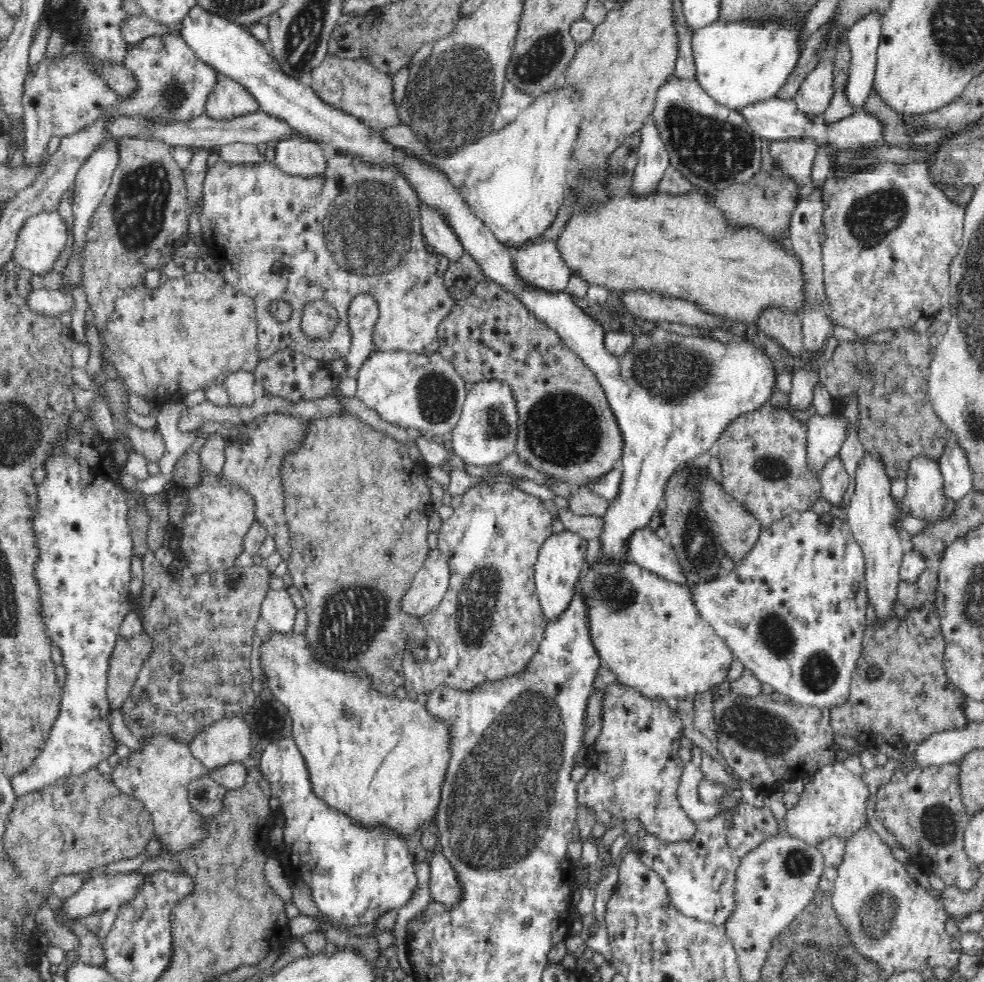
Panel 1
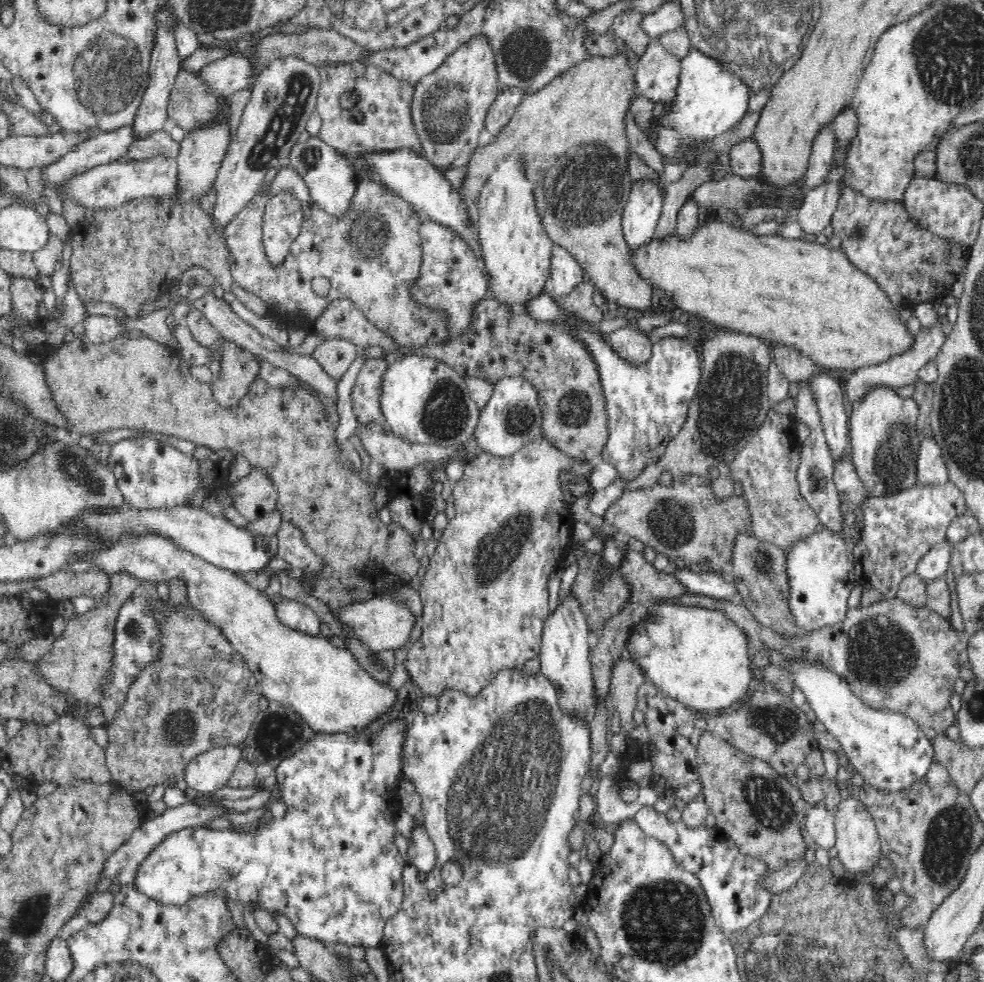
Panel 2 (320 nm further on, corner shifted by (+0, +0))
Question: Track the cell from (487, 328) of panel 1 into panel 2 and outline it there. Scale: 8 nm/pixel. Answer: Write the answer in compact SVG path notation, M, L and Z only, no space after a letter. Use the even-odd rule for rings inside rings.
M490 297L477 303L471 319L468 334L445 345L431 346L426 355L444 361L461 375L484 378L491 383L502 377L525 378L538 391L544 408L542 435L567 456L579 460L599 458L609 436L606 398L597 365L584 342L564 330L537 322L520 306L508 309Z

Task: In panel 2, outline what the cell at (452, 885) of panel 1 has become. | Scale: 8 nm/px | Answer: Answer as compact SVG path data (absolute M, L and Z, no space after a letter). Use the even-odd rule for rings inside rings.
M415 820L407 839L406 863L416 866L422 873L434 869L436 849L424 826L418 825Z

